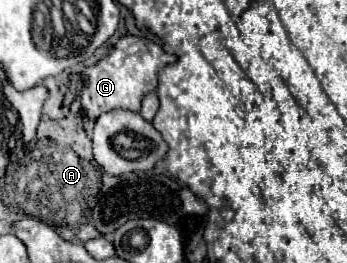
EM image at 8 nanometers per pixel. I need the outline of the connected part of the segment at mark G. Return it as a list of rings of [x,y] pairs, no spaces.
[[[125,34],[117,40],[117,44],[113,46],[109,58],[99,60],[93,66],[87,66],[81,76],[83,76],[83,90],[81,90],[81,110],[79,116],[87,118],[87,120],[97,120],[103,112],[109,110],[131,110],[131,112],[139,112],[143,96],[151,94],[157,90],[157,72],[169,64],[173,64],[177,58],[169,56],[163,52],[163,48],[155,42],[147,42],[147,50],[135,50],[135,44],[139,42],[137,36],[133,34]]]

